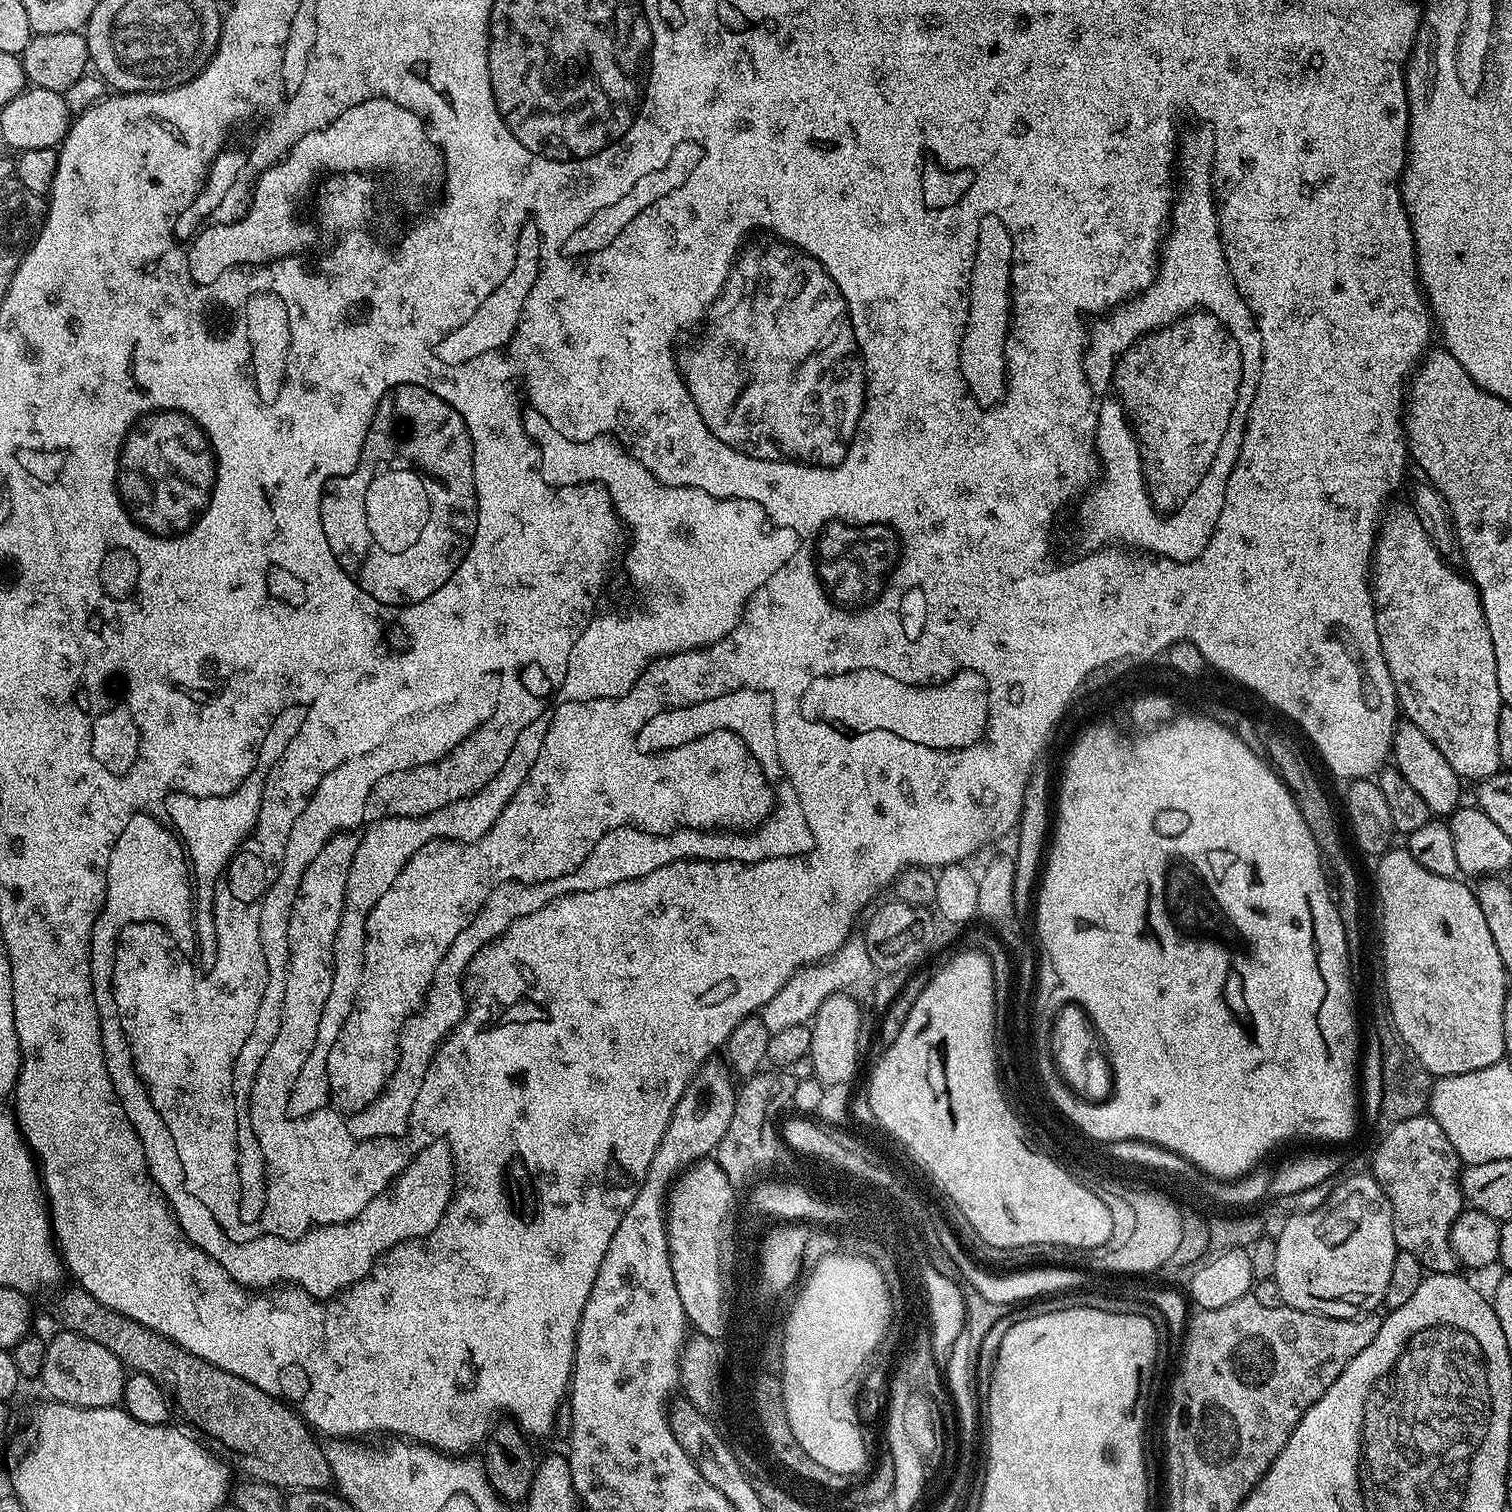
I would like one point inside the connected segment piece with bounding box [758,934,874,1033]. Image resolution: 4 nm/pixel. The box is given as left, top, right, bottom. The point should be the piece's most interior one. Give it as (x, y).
(797, 1002)

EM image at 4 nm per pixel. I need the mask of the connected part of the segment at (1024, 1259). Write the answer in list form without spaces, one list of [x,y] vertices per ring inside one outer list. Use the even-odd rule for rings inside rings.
[[[1153,1190],[1144,1195],[1144,1208],[1132,1208],[1132,1204],[1124,1204],[1120,1196],[1108,1196],[1106,1206],[1112,1215],[1112,1233],[1102,1246],[1081,1251],[1078,1248],[1067,1248],[1061,1244],[1031,1244],[1021,1248],[1003,1248],[990,1246],[966,1222],[966,1218],[958,1210],[958,1206],[949,1203],[946,1219],[952,1225],[953,1232],[960,1238],[965,1252],[982,1268],[995,1270],[1000,1274],[1025,1272],[1028,1268],[1041,1266],[1076,1266],[1079,1260],[1085,1269],[1093,1268],[1096,1272],[1152,1272],[1162,1269],[1165,1257],[1176,1248],[1179,1239],[1180,1225],[1174,1210],[1174,1203],[1167,1195]]]

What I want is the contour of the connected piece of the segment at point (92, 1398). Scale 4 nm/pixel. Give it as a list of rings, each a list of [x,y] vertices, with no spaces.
[[[57,1331],[53,1340],[47,1341],[48,1349],[46,1358],[42,1362],[42,1370],[38,1377],[39,1383],[44,1383],[44,1388],[49,1392],[53,1401],[61,1404],[73,1404],[83,1408],[110,1408],[119,1405],[124,1399],[124,1381],[126,1369],[106,1346],[98,1346],[98,1342],[90,1342],[90,1338],[82,1338],[73,1332]]]

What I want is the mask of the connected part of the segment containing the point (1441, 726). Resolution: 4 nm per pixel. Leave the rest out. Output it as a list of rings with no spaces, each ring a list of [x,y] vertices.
[[[1411,507],[1396,508],[1392,513],[1389,511],[1383,517],[1376,533],[1376,547],[1374,549],[1374,559],[1370,569],[1370,583],[1372,585],[1372,598],[1376,602],[1376,625],[1378,634],[1382,642],[1382,654],[1386,658],[1386,666],[1390,670],[1390,678],[1394,682],[1394,690],[1398,701],[1398,708],[1406,715],[1407,723],[1418,726],[1438,750],[1442,750],[1442,758],[1450,762],[1450,766],[1465,781],[1479,782],[1485,780],[1487,776],[1492,776],[1501,771],[1502,765],[1498,754],[1498,714],[1502,707],[1500,691],[1498,690],[1498,666],[1494,662],[1494,642],[1490,642],[1490,626],[1486,626],[1484,617],[1484,607],[1480,601],[1480,591],[1467,575],[1455,572],[1453,565],[1444,557],[1440,556],[1438,550],[1432,545],[1422,528]]]

